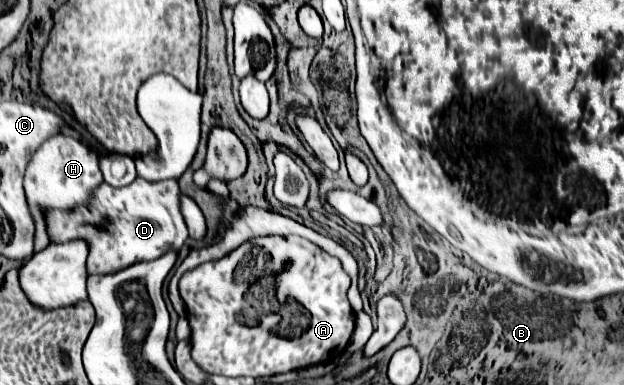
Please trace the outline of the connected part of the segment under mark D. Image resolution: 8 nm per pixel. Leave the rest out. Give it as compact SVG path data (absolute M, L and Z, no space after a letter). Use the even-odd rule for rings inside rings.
M136 178L132 184L122 188L102 182L92 190L88 204L80 204L72 210L44 210L46 232L50 242L84 240L88 246L88 274L112 274L136 262L154 260L160 258L160 254L182 248L188 238L188 230L180 218L178 196L180 188L176 180L148 182L144 178Z

